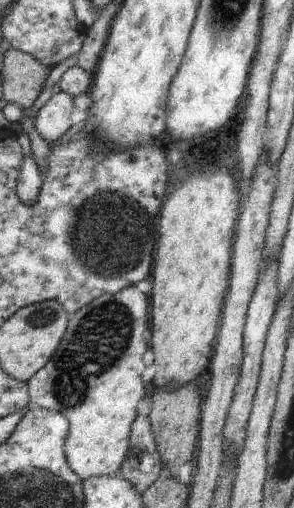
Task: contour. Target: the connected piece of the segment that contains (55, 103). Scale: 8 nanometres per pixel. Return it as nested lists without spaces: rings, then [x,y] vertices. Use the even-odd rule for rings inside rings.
[[[64,91],[53,94],[52,98],[36,111],[33,123],[42,138],[56,142],[62,138],[72,124],[70,114],[74,110],[73,96]]]

